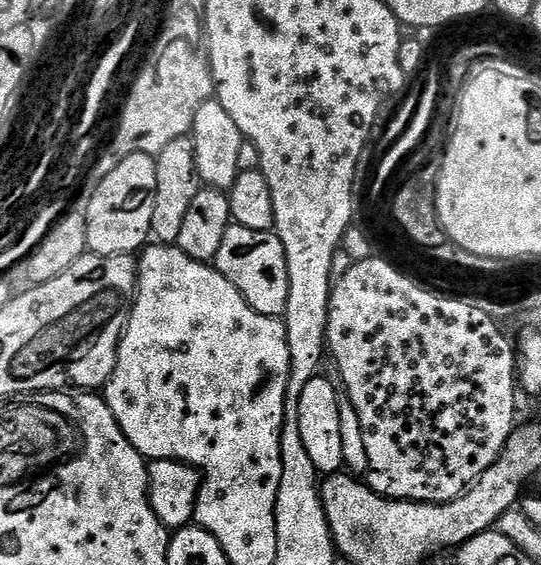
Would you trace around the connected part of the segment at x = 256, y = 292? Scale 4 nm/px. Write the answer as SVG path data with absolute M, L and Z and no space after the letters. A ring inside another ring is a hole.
M231 223L212 264L220 274L224 274L224 278L228 278L228 282L232 282L232 286L236 286L236 290L240 290L240 294L248 302L248 306L252 306L252 310L265 316L285 317L288 306L288 258L284 254L284 242L280 242L277 232L248 230L248 226Z

